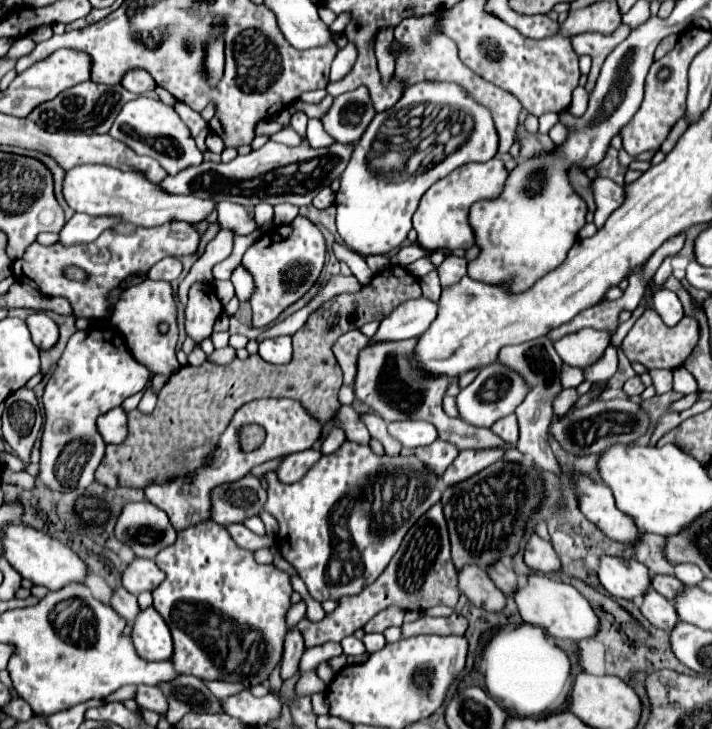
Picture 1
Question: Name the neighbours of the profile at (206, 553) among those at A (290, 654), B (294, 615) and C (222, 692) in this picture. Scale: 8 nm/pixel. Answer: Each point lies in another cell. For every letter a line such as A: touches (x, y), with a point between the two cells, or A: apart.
A: touches (282, 648)
B: touches (284, 617)
C: touches (227, 681)

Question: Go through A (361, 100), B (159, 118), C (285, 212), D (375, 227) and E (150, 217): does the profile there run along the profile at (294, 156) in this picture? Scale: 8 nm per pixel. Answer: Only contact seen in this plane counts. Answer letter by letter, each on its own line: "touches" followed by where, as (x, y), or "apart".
A: touches (345, 143)
B: touches (184, 169)
C: touches (287, 202)
D: touches (347, 162)
E: touches (186, 194)

